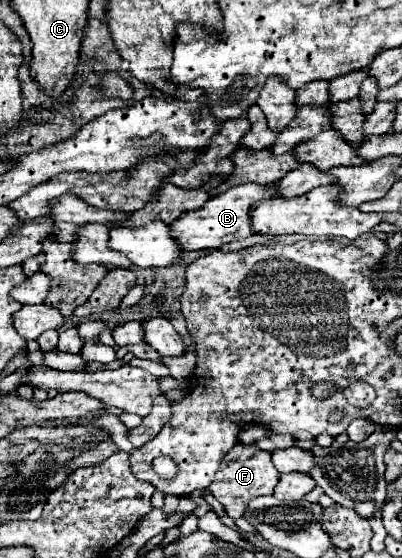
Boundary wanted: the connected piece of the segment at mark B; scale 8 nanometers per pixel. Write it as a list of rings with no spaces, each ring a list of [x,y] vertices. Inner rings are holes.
[[[245,183],[239,187],[231,187],[225,193],[215,195],[209,199],[201,209],[189,211],[187,215],[181,215],[173,225],[171,225],[171,235],[181,243],[185,251],[197,251],[197,249],[219,249],[225,243],[237,241],[237,239],[247,239],[255,235],[251,231],[251,207],[257,201],[265,199],[275,199],[279,197],[279,185],[277,183]]]

